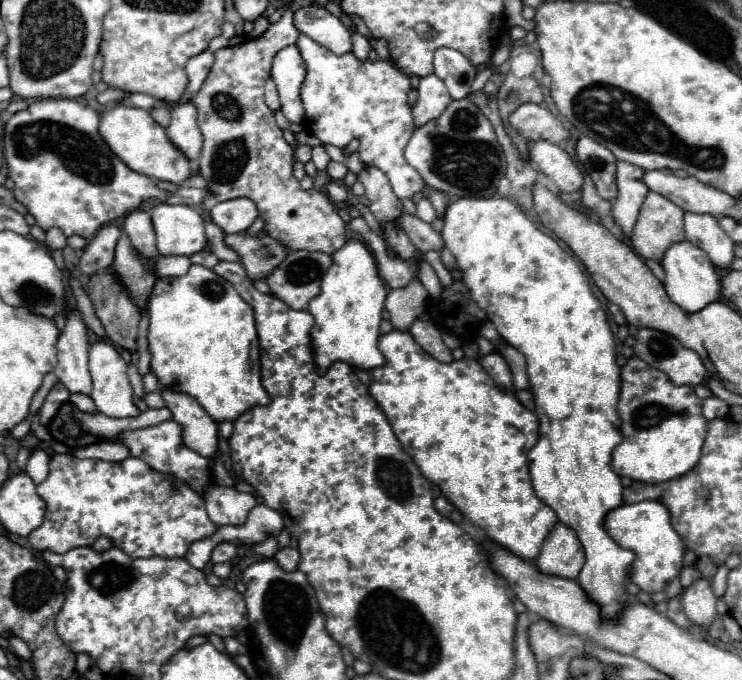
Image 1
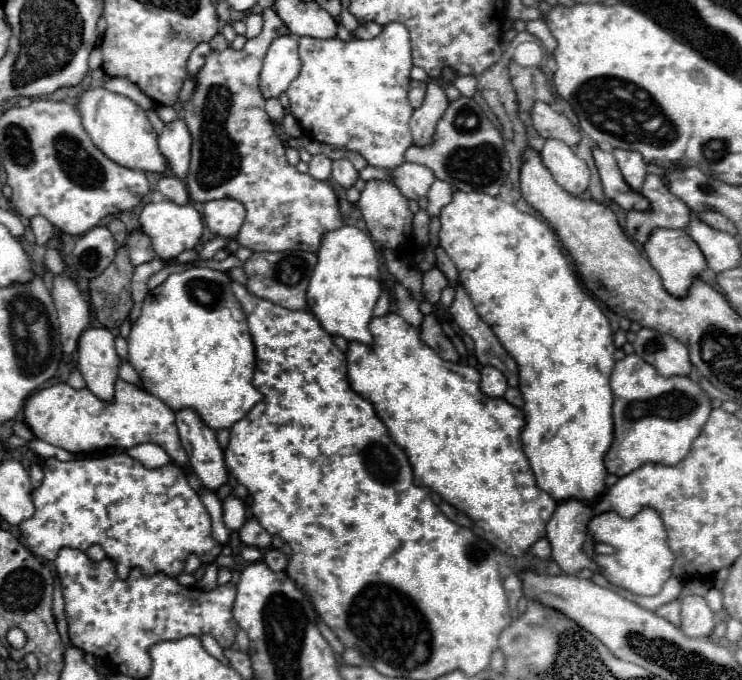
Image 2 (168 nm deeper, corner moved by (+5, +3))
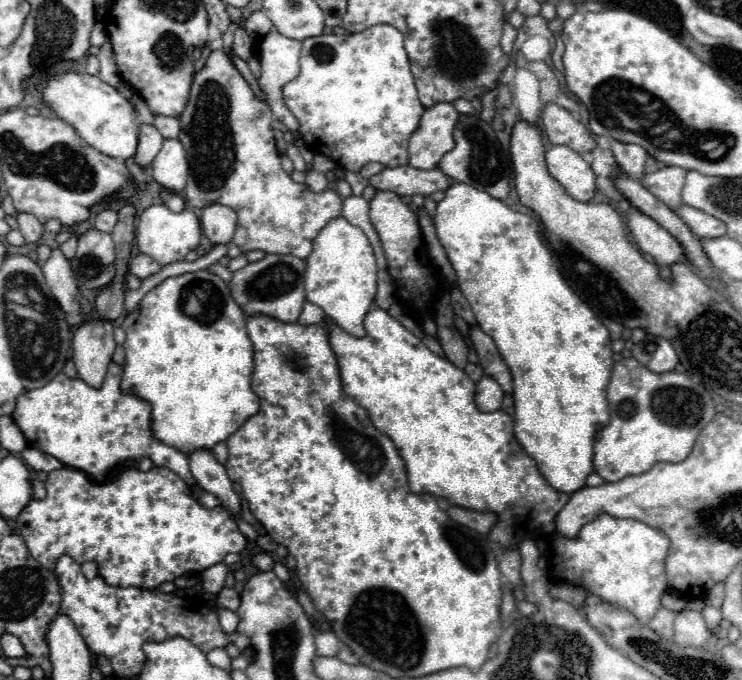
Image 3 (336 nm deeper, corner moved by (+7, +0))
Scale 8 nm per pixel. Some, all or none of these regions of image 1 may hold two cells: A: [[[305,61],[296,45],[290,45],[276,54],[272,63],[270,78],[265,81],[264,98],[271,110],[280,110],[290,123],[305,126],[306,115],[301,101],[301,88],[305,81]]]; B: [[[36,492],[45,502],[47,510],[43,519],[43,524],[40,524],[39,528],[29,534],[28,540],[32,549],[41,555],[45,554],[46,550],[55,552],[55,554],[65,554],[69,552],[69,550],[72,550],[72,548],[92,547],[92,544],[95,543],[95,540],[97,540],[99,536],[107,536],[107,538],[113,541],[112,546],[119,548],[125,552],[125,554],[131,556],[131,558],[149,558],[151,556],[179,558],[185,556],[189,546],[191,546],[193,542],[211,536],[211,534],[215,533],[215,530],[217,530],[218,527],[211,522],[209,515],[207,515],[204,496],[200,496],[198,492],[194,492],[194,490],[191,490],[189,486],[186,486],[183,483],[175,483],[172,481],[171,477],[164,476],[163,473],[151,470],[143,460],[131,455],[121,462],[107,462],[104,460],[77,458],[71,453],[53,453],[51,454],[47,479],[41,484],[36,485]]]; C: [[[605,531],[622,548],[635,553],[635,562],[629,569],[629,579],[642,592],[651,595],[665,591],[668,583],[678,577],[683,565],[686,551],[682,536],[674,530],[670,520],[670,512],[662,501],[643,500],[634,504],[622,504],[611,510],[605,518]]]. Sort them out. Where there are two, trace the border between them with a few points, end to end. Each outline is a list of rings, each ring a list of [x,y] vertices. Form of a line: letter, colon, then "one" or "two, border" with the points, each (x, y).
A: two, border (270, 76), (275, 85), (280, 109)
B: one
C: one

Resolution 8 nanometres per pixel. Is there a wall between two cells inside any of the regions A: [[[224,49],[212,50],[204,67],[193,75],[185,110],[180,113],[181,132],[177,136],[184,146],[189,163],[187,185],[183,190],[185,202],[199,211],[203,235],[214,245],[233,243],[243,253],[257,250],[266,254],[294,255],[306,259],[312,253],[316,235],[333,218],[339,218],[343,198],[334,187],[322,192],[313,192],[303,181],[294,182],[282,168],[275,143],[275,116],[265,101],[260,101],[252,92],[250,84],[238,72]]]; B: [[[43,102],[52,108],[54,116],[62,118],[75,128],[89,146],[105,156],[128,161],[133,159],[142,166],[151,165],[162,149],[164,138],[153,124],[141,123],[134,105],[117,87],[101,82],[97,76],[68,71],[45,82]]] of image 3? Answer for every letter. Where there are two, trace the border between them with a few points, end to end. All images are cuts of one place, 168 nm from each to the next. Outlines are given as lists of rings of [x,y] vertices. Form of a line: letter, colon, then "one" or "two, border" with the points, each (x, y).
A: two, border (198, 210), (214, 202), (228, 205), (237, 216), (236, 230), (232, 236), (232, 242)
B: two, border (141, 123), (139, 125), (137, 147), (133, 158)

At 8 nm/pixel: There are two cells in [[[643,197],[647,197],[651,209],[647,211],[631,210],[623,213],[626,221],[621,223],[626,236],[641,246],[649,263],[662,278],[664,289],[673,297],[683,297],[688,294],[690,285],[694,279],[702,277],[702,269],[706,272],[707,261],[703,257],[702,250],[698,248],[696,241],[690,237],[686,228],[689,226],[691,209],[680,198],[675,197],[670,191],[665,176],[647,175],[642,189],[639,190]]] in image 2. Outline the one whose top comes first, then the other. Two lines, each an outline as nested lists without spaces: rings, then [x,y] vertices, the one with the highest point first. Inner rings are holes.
[[[648,174],[639,192],[648,198],[651,209],[625,212],[626,221],[621,221],[626,236],[638,246],[647,241],[654,229],[686,229],[689,226],[691,209],[670,191],[665,176]]]
[[[685,228],[654,229],[654,232],[650,232],[650,236],[643,243],[641,249],[659,277],[662,278],[664,289],[673,297],[683,297],[683,295],[688,294],[694,279],[702,277],[703,274],[700,271],[702,269],[705,272],[708,271],[707,261],[703,257],[702,250],[698,248],[696,241],[690,237]]]

